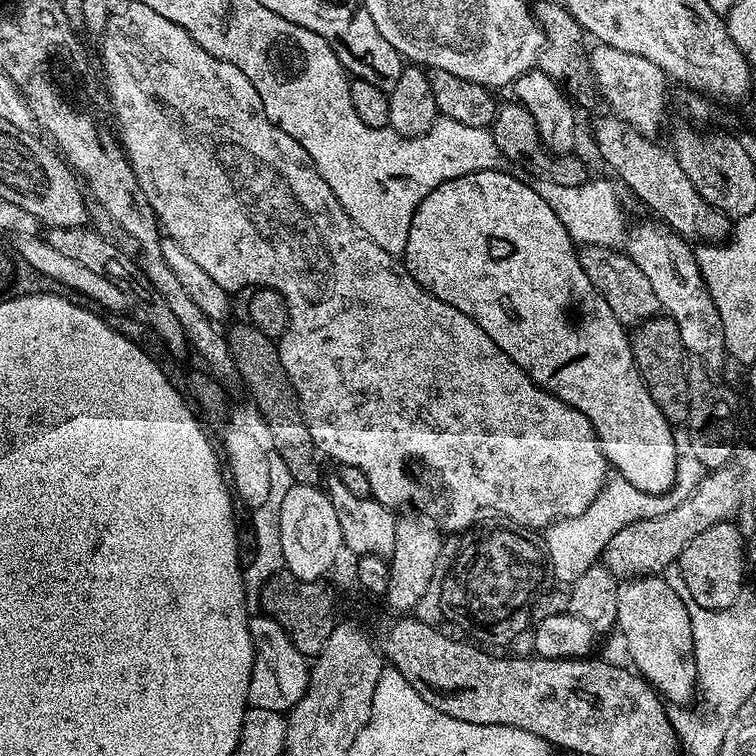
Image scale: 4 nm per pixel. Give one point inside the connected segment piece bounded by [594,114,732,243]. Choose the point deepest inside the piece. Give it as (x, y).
(652, 173)

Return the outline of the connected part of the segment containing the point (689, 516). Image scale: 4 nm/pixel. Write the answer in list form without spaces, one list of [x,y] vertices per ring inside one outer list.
[[[731,467],[717,468],[705,475],[704,481],[694,490],[686,502],[682,502],[670,514],[662,518],[650,518],[642,522],[634,522],[614,538],[602,549],[602,563],[609,568],[617,578],[635,578],[637,576],[655,576],[663,573],[679,561],[682,550],[690,542],[690,538],[698,538],[702,530],[710,530],[715,524],[729,523],[740,511],[740,493],[738,476]]]

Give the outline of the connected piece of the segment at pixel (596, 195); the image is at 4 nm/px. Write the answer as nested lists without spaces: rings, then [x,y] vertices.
[[[547,178],[541,180],[541,184],[535,185],[536,192],[546,202],[546,206],[558,214],[558,222],[566,226],[573,244],[619,249],[625,243],[630,224],[624,221],[624,208],[616,193],[617,185],[612,180],[613,185],[608,180],[589,179],[583,184],[559,184]]]

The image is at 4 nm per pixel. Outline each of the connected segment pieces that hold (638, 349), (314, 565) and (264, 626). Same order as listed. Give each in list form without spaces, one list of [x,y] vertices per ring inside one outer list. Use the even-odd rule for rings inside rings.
[[[667,314],[654,315],[631,329],[630,343],[636,369],[650,398],[654,398],[654,406],[662,410],[669,424],[687,425],[688,412],[693,406],[692,399],[688,397],[688,369],[684,360],[686,349],[682,334],[678,334],[678,326]]]
[[[293,484],[282,498],[280,511],[280,533],[282,534],[282,558],[287,572],[299,580],[323,581],[344,548],[342,526],[338,526],[338,514],[330,502],[327,491],[320,486]]]
[[[262,615],[259,621],[250,622],[248,629],[252,646],[258,650],[250,678],[249,705],[253,708],[287,714],[291,712],[293,706],[299,702],[302,694],[306,694],[308,689],[309,657],[301,654],[298,646],[294,646],[294,642],[286,634],[286,630],[282,630],[282,626],[278,626],[278,622],[274,622],[274,618]]]

